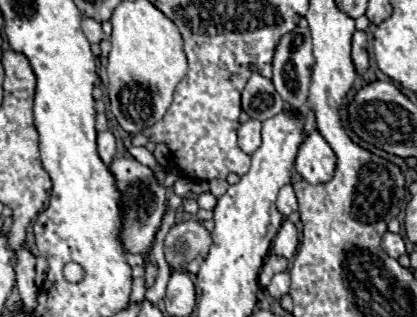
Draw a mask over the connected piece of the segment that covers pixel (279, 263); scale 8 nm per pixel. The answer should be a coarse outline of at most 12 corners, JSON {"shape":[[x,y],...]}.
{"shape":[[268,254],[260,272],[260,286],[266,288],[276,272],[288,268],[288,260]]}

